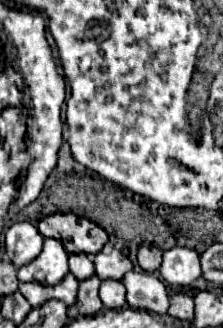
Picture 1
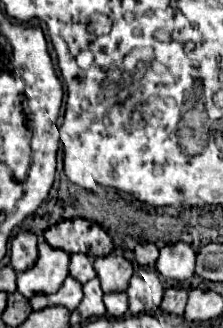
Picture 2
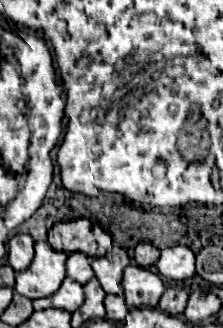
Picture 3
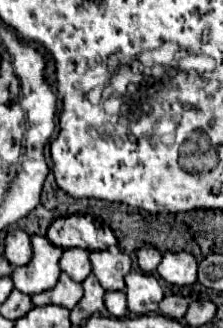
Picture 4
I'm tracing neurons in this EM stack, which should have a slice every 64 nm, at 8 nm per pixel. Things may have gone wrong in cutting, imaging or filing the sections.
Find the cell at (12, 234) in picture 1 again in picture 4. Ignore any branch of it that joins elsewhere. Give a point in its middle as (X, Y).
(19, 252)

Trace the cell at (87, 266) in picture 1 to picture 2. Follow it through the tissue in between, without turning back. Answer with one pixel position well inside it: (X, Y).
(81, 268)

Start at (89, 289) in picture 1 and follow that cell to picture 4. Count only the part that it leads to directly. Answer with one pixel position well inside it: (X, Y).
(93, 304)

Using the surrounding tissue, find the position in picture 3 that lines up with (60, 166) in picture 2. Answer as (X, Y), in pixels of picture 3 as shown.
(59, 166)

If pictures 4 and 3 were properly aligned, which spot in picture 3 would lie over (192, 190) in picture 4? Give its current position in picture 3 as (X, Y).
(190, 185)

